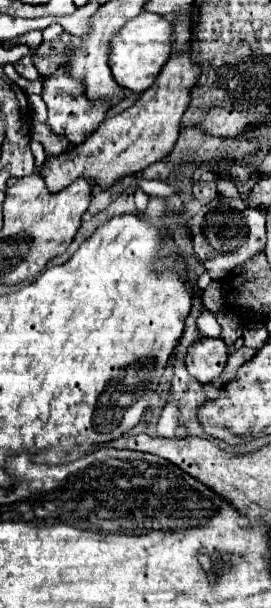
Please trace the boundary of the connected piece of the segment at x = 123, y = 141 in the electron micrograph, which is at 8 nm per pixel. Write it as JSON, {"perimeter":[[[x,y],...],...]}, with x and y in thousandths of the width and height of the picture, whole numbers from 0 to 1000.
{"perimeter":[[[701,86],[635,89],[627,99],[613,102],[613,109],[598,112],[590,125],[576,128],[568,141],[546,145],[487,178],[384,197],[376,207],[332,227],[317,227],[317,234],[303,234],[295,240],[273,240],[273,243],[244,247],[244,250],[229,250],[214,257],[170,257],[170,266],[148,276],[162,296],[170,296],[170,309],[185,316],[221,316],[221,309],[258,306],[288,293],[317,293],[317,299],[339,303],[339,306],[362,303],[369,309],[406,309],[428,299],[443,299],[450,293],[517,286],[554,270],[568,270],[583,263],[605,263],[635,250],[635,243],[642,243],[642,237],[657,230],[664,194],[672,194],[672,188],[686,184],[686,178],[701,171],[701,148],[731,135],[731,125],[738,125],[738,112],[708,102]]]}

